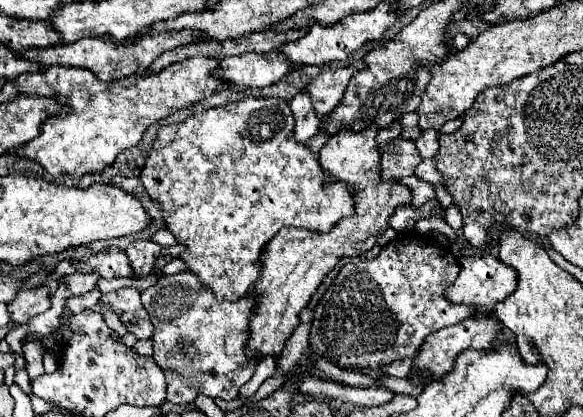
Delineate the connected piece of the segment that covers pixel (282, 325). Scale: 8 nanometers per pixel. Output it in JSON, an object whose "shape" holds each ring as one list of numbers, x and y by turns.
{"shape":[[370,127,368,131,360,131,356,135,352,135,352,131,340,131,340,135,328,139,318,153,318,161,324,171,324,185,342,181,352,187,356,215,340,219,330,233,312,233,295,227,282,228,258,257,260,277,252,289,258,307,248,323,248,341,244,345,244,353,250,359,260,361,266,355,280,357,284,343,300,325,300,311,310,303,324,277,342,257,362,255,372,249,378,233,388,229,392,211,398,205,410,203,412,193,396,179,380,181,380,153,376,147,376,133,378,127]]}

